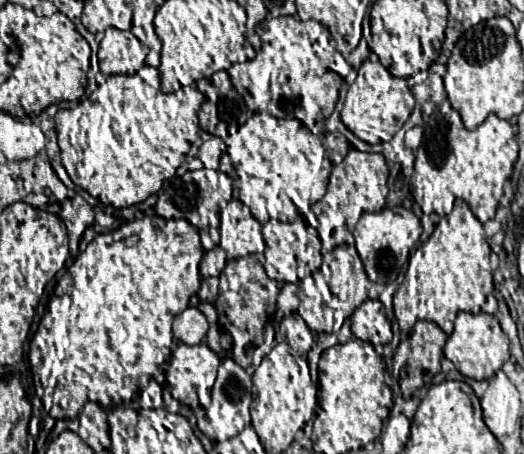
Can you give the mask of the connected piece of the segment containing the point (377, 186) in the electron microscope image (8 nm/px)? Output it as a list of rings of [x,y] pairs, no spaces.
[[[351,149],[341,163],[333,165],[327,195],[311,207],[319,222],[315,229],[323,243],[323,253],[333,251],[337,245],[355,244],[353,227],[357,225],[363,209],[365,213],[377,213],[385,207],[385,199],[389,193],[388,176],[389,170],[381,153],[363,153]]]

